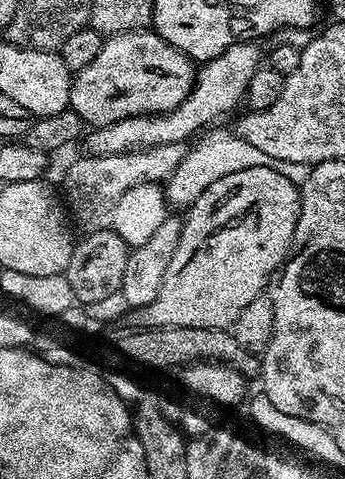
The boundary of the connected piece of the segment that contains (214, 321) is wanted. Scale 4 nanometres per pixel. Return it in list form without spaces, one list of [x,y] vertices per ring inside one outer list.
[[[268,165],[229,173],[229,177],[213,181],[213,185],[209,185],[209,189],[205,189],[205,193],[191,204],[183,219],[177,253],[173,253],[173,261],[169,261],[169,269],[165,269],[161,293],[148,307],[142,308],[144,328],[231,329],[237,317],[241,317],[245,305],[268,290],[273,276],[282,268],[292,250],[301,194],[297,183],[274,169],[279,170]]]

